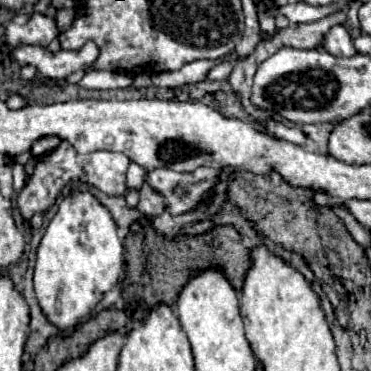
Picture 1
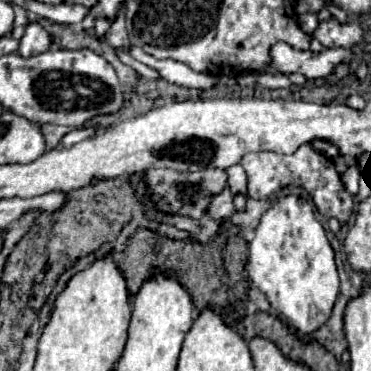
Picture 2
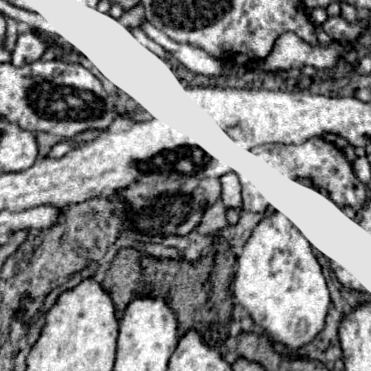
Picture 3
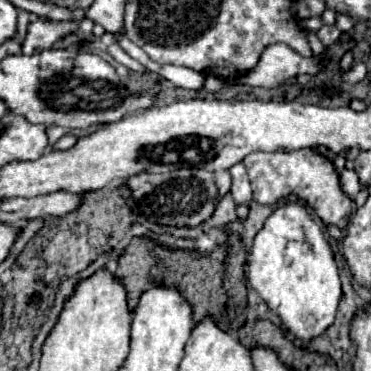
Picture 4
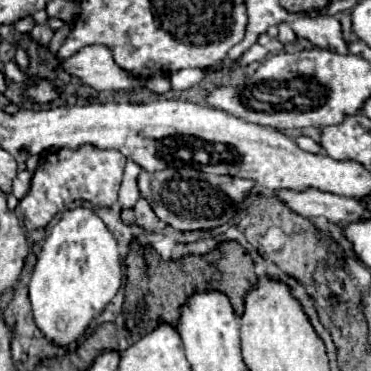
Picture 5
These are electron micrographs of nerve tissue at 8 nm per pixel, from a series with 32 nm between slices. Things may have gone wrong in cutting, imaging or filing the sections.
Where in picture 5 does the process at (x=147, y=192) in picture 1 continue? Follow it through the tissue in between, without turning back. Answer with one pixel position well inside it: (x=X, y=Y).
(x=144, y=214)

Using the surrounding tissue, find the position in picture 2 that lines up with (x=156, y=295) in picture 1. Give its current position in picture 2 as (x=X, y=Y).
(x=214, y=295)

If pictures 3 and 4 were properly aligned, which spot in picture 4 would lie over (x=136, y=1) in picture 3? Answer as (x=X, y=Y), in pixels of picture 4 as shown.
(x=118, y=20)

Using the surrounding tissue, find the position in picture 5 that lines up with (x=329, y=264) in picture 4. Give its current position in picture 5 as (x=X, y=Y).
(x=41, y=264)

